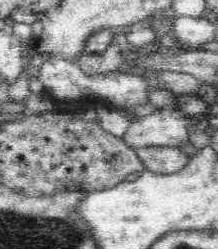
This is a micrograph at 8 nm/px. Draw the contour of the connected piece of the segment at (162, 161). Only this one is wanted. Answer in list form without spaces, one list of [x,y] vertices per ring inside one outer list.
[[[176,147],[137,148],[135,153],[145,164],[145,169],[157,174],[177,173],[186,167],[191,158]]]

